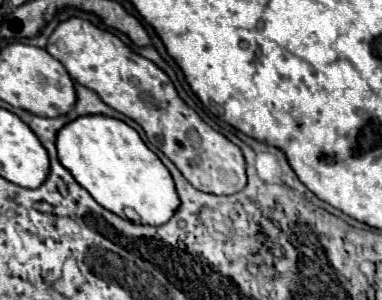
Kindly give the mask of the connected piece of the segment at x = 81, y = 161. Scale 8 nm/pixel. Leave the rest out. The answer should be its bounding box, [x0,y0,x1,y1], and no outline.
[56,116,180,226]

